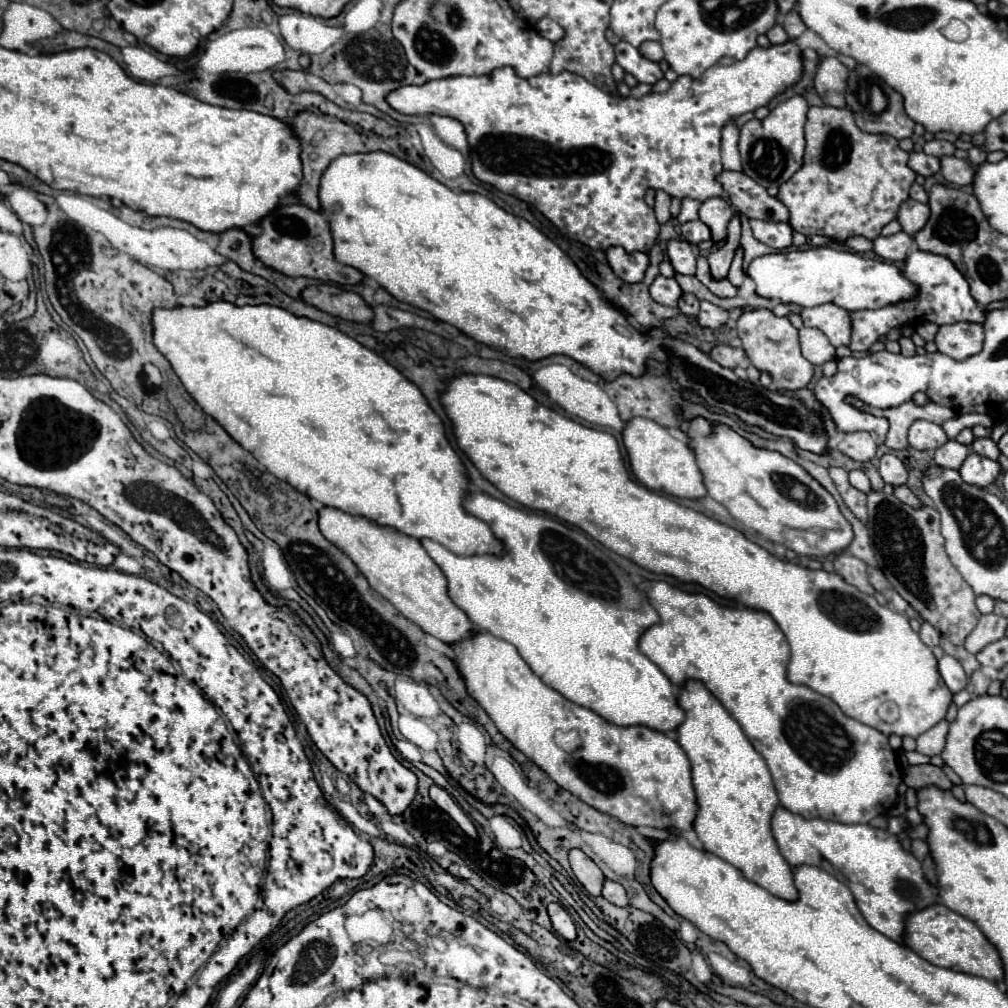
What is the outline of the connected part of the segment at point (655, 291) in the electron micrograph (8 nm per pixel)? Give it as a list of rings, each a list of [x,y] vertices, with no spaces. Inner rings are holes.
[[[659,275],[659,277],[653,281],[653,285],[649,287],[649,291],[651,291],[651,297],[653,297],[657,303],[667,305],[667,307],[677,307],[679,297],[683,295],[683,291],[681,291],[681,287],[677,285],[677,281],[675,281],[675,279],[667,279],[667,277],[663,277],[663,275]]]

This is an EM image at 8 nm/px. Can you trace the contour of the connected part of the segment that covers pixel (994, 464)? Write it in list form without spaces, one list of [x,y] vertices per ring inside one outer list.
[[[969,453],[965,463],[961,465],[959,473],[961,473],[963,481],[969,485],[989,487],[997,479],[997,475],[1001,473],[1001,465],[999,465],[999,461],[981,457],[977,453]]]

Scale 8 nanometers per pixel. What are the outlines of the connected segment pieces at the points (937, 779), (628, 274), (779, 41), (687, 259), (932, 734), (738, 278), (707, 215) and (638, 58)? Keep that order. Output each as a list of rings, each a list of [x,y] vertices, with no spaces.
[[[915,765],[915,767],[907,767],[903,773],[903,781],[907,787],[919,791],[923,787],[939,787],[943,791],[951,791],[953,783],[949,781],[949,777],[943,773],[943,769],[935,767],[935,765]]]
[[[609,249],[607,261],[613,273],[625,283],[641,283],[645,277],[645,269],[649,267],[647,253],[627,253],[625,249]]]
[[[775,25],[773,29],[769,29],[767,37],[769,37],[769,41],[771,41],[773,45],[783,45],[783,43],[789,41],[789,37],[787,37],[787,33],[785,33],[785,29],[783,29],[781,25]]]
[[[669,241],[667,245],[669,261],[673,263],[673,269],[681,275],[695,275],[695,253],[687,241]]]
[[[943,719],[933,729],[925,731],[921,737],[917,737],[917,751],[927,757],[941,755],[941,751],[945,749],[947,733],[949,733],[949,723]]]
[[[741,247],[735,249],[735,257],[733,257],[733,263],[731,263],[731,267],[729,267],[727,279],[729,279],[735,287],[739,287],[739,285],[743,283],[743,279],[745,279],[745,271],[743,271],[743,249],[741,249]]]
[[[723,197],[707,199],[701,203],[701,209],[699,209],[699,219],[711,229],[713,241],[725,239],[725,229],[727,229],[731,215],[733,215],[733,209]]]
[[[619,41],[615,45],[615,57],[617,57],[617,63],[627,71],[631,73],[639,83],[649,83],[649,85],[655,85],[661,77],[663,77],[663,71],[659,69],[659,65],[655,61],[649,61],[645,59],[633,45],[629,45],[627,41]]]

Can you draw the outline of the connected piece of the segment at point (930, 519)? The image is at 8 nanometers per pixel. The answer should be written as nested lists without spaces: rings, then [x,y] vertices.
[[[883,491],[867,493],[867,511],[867,529],[873,541],[873,551],[887,581],[927,623],[941,631],[941,635],[953,645],[963,645],[967,635],[975,629],[981,613],[975,607],[973,589],[969,589],[945,553],[939,531],[939,513],[931,507],[911,509],[895,495]]]

